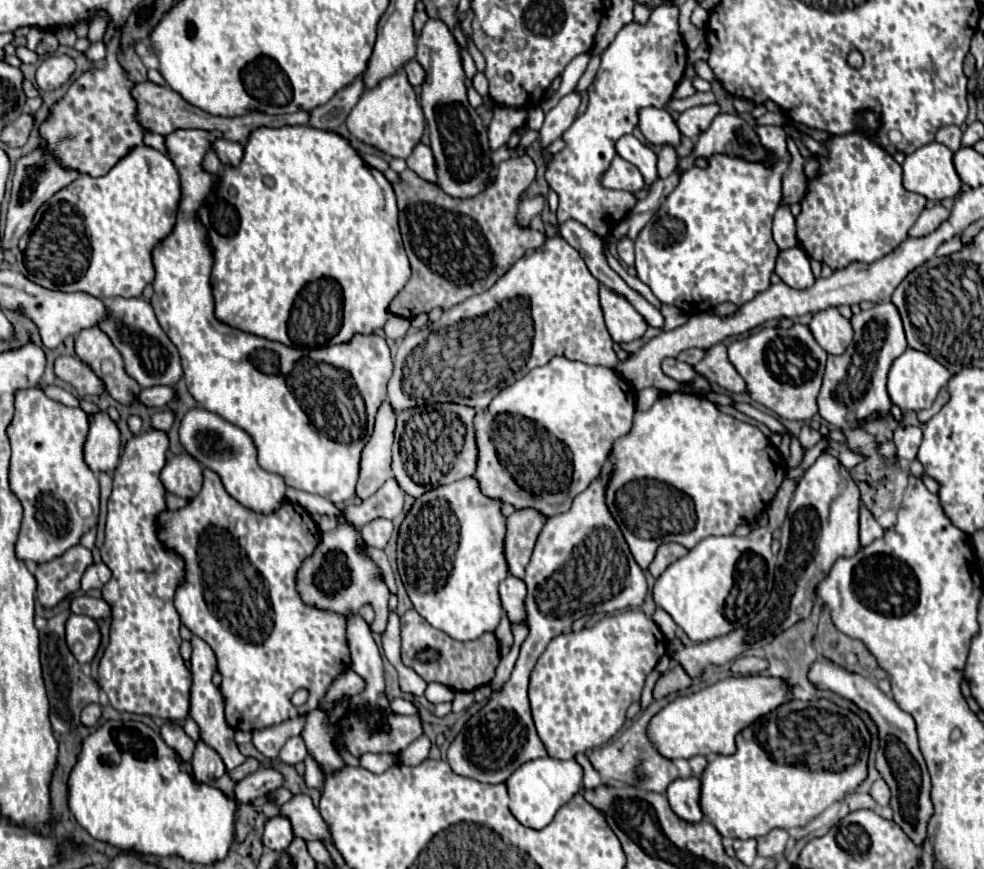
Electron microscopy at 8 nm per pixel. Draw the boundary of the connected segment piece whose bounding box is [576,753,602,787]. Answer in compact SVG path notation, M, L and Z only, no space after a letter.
M580 753L580 755L576 755L576 761L580 761L580 765L582 765L584 783L596 783L596 787L600 787L602 779L600 779L598 771L594 771L594 767L590 767L588 757L584 753Z

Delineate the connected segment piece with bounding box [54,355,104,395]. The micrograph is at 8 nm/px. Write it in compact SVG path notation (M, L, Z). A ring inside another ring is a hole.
M70 355L58 357L56 363L54 363L54 371L62 381L74 385L80 395L90 395L90 393L102 393L104 391L102 381L78 357L70 357Z

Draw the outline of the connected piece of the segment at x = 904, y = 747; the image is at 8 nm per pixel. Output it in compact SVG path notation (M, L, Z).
M816 661L810 667L810 681L820 689L830 689L830 691L854 701L860 709L868 711L870 717L876 721L878 737L882 739L882 745L876 753L876 769L880 771L880 775L886 779L886 783L892 789L890 807L894 811L894 823L898 823L902 827L902 831L906 831L906 835L916 845L920 845L922 835L926 835L926 823L930 819L932 807L930 807L930 775L926 771L926 763L918 749L914 719L908 713L904 713L894 703L894 699L886 697L870 679L866 679L858 673L844 671L838 665Z

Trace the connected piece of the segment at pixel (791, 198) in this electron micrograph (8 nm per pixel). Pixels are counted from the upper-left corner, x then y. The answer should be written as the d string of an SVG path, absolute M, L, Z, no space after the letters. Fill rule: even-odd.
M788 139L788 147L792 153L792 163L786 171L786 179L782 183L782 191L784 191L784 199L782 203L792 205L792 203L802 203L806 193L808 193L808 185L806 185L806 175L802 171L804 167L804 157L800 155L794 139Z

